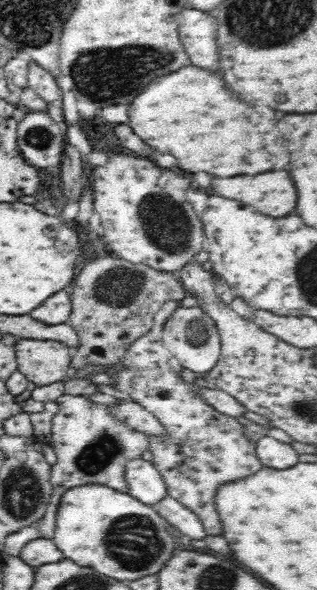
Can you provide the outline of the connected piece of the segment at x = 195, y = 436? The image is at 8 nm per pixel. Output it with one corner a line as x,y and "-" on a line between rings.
168,300
155,312
150,319
151,329
146,336
132,344
122,362
114,364
126,364
128,372
124,372
121,378
113,378
115,384
112,386
127,393
172,433
170,438
149,438
152,445
150,450
154,454
153,462
166,478
169,496
194,511
202,519
202,524
210,536
220,536
224,534
224,522
218,512
216,494
224,484
246,480
262,466
256,458
254,444
244,442
244,438
240,436
240,424
234,420
234,440
230,440
232,420
192,396
192,383
186,383
179,376
184,368
164,344
164,326
178,308
181,308
180,301

